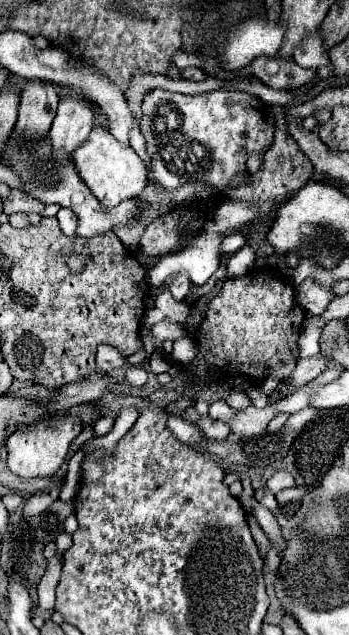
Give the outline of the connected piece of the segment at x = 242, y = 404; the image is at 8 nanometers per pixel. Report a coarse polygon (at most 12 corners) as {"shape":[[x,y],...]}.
{"shape":[[230,392],[228,406],[244,410],[252,402],[244,392]]}

